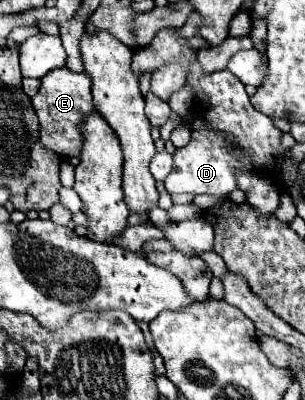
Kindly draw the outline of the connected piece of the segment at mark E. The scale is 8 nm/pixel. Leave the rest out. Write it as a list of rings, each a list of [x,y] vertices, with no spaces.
[[[65,67],[49,71],[41,79],[41,89],[35,97],[31,97],[33,109],[39,117],[41,125],[41,143],[45,149],[51,149],[53,153],[61,157],[77,157],[81,153],[81,133],[79,123],[95,111],[93,97],[91,97],[91,79],[85,73],[73,73]]]

